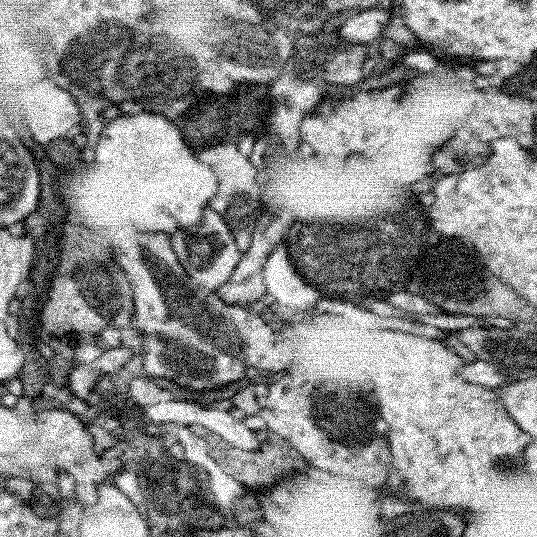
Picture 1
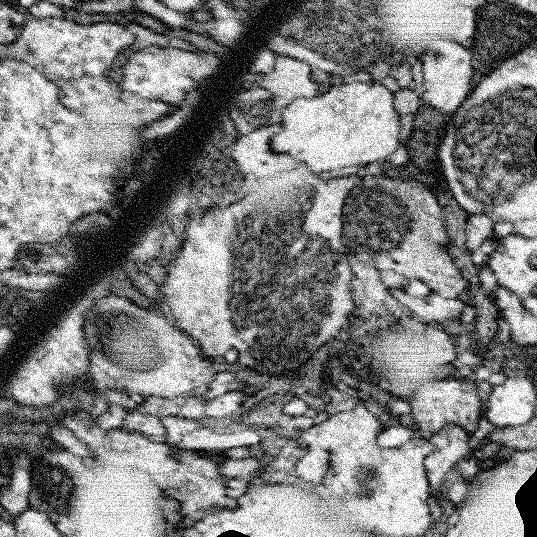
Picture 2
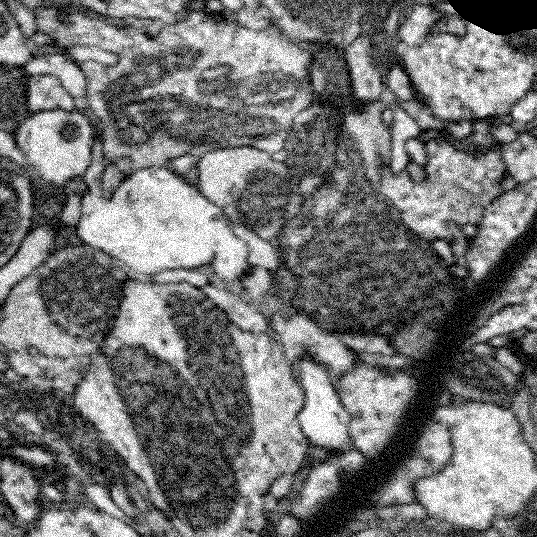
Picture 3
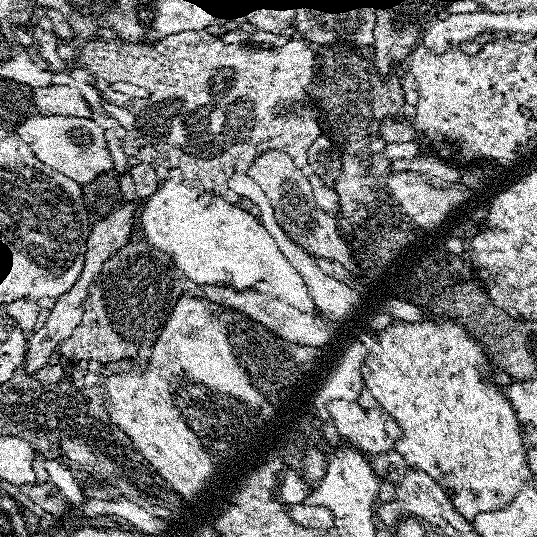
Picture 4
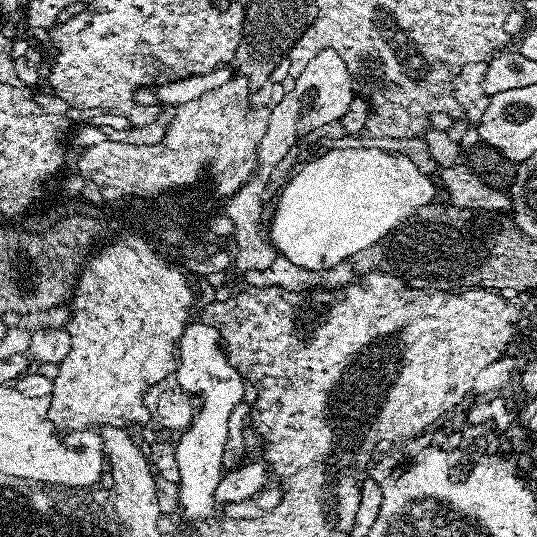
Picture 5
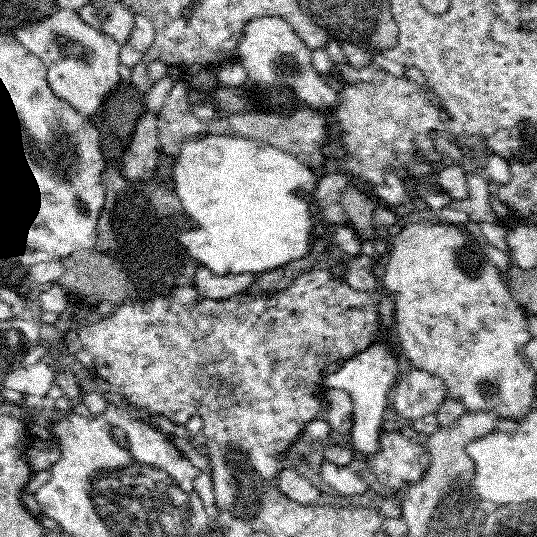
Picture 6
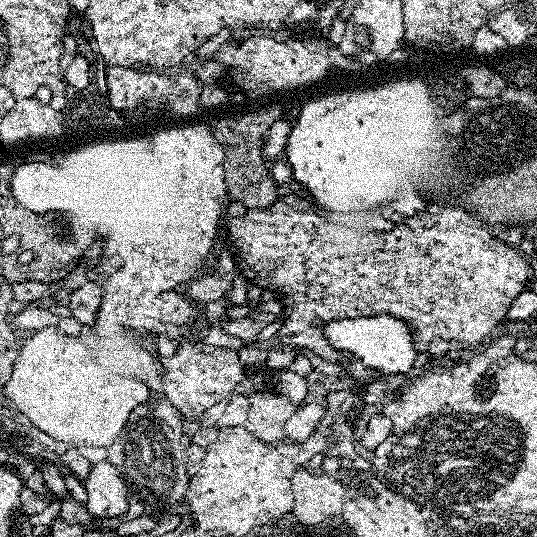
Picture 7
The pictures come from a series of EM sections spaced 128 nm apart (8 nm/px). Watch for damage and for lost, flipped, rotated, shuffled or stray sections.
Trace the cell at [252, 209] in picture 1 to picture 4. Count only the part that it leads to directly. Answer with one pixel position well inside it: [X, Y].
[296, 213]

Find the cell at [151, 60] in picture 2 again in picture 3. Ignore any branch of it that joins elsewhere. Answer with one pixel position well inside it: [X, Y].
[417, 174]

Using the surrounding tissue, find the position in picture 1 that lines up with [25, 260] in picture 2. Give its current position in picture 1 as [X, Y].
[519, 306]

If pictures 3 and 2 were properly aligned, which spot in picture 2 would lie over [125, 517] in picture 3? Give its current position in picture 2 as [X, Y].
[355, 404]

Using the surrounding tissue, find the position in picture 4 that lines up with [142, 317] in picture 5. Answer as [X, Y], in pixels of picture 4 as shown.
[432, 370]

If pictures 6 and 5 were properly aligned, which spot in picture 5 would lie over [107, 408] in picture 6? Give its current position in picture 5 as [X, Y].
[492, 420]

